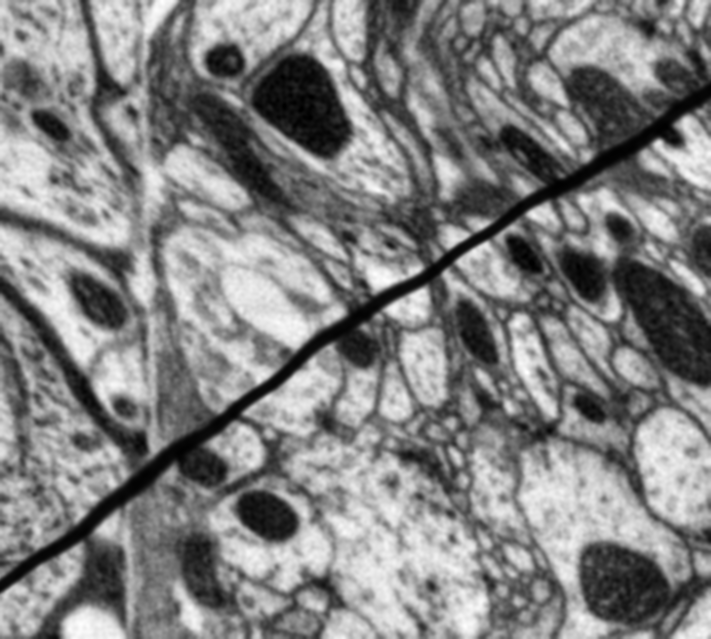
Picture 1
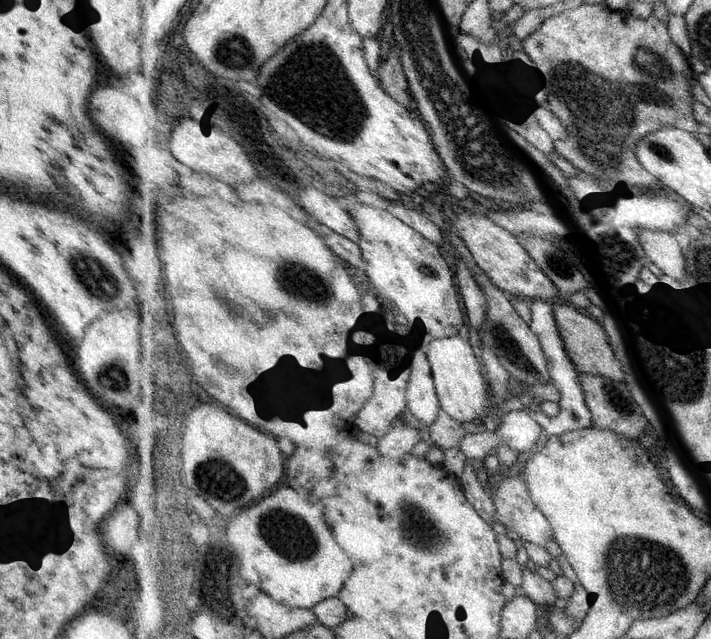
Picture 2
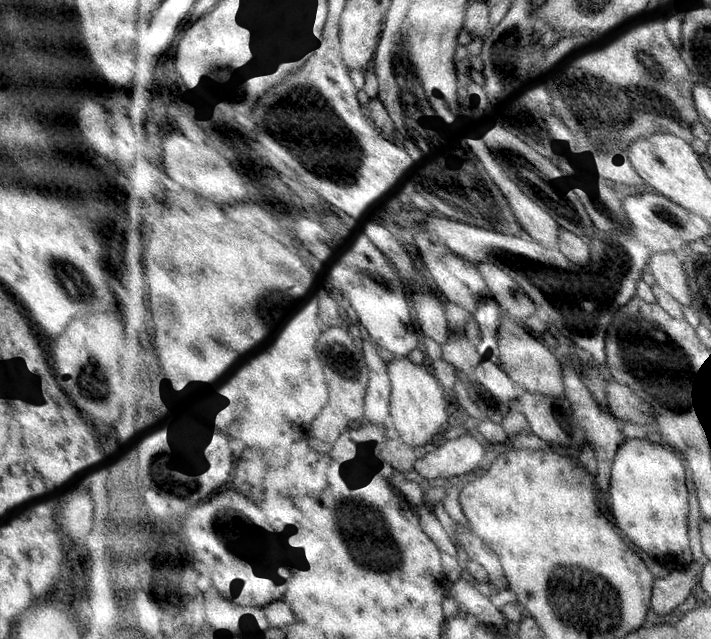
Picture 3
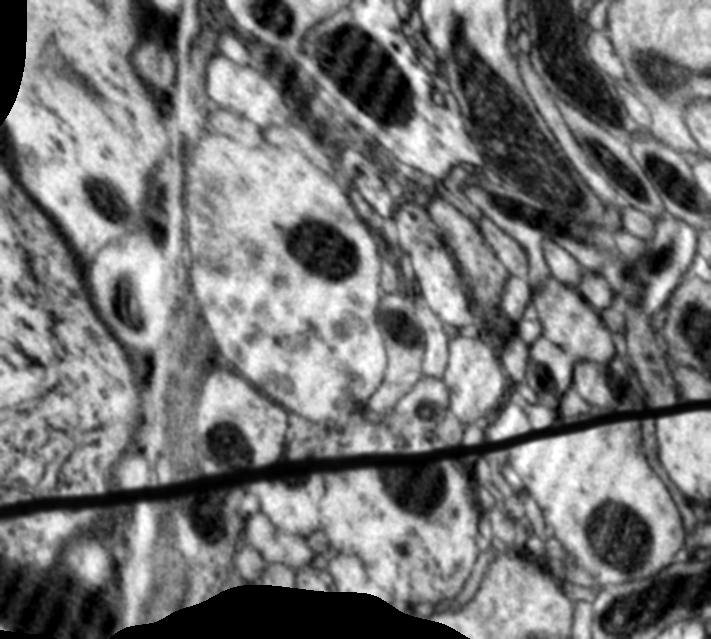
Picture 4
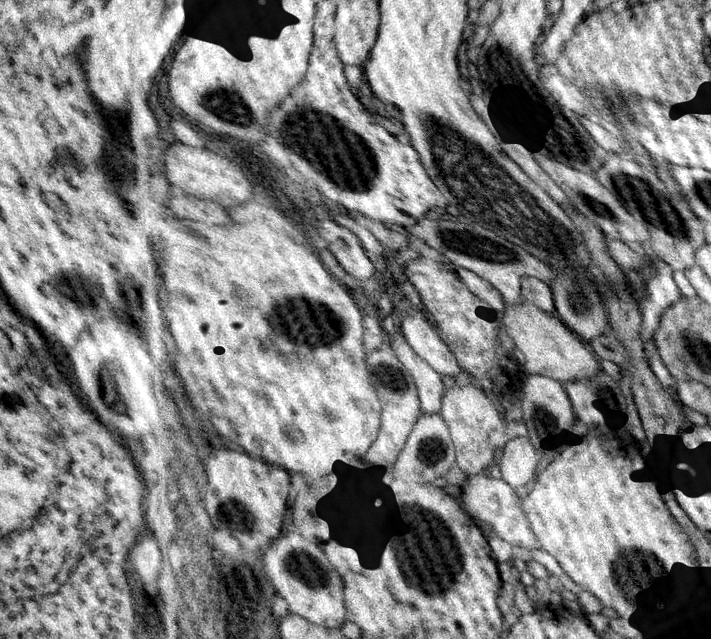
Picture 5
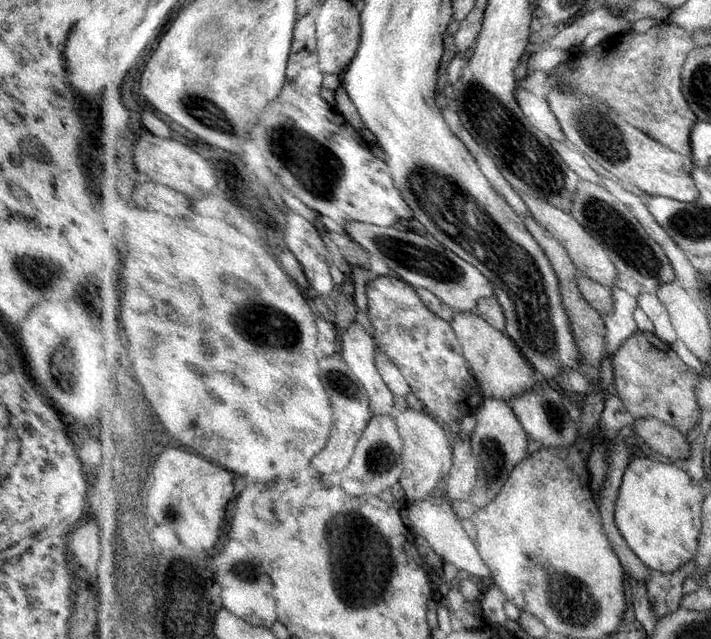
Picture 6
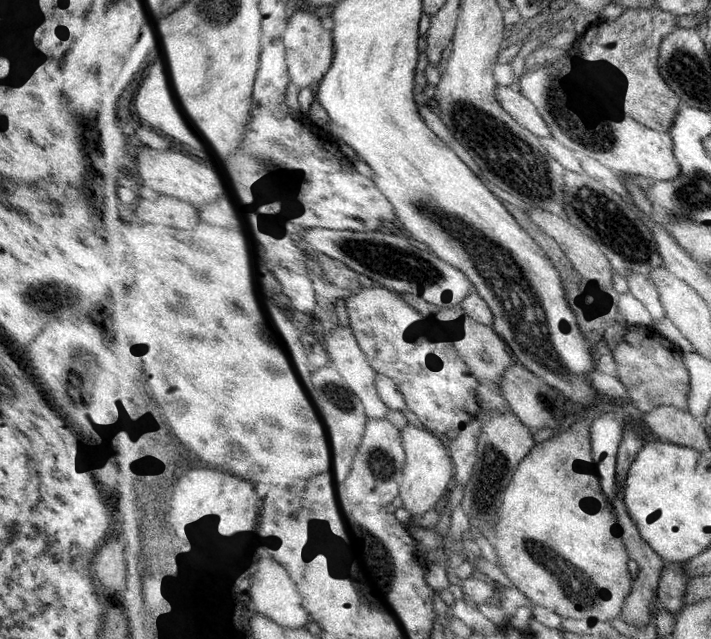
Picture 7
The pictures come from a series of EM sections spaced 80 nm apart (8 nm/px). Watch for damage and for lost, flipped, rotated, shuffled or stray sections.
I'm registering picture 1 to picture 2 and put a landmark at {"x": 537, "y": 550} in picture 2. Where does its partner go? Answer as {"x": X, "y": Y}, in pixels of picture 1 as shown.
{"x": 514, "y": 549}

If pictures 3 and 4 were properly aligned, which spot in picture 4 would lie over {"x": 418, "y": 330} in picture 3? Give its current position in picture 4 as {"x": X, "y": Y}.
{"x": 475, "y": 300}

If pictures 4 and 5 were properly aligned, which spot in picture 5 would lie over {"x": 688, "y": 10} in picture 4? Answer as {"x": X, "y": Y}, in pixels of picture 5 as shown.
{"x": 632, "y": 32}

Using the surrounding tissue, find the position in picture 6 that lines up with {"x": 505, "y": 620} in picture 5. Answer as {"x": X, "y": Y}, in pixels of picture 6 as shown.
{"x": 439, "y": 638}

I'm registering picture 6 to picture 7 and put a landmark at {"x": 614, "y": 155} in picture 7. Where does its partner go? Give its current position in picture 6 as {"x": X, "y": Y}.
{"x": 631, "y": 169}

